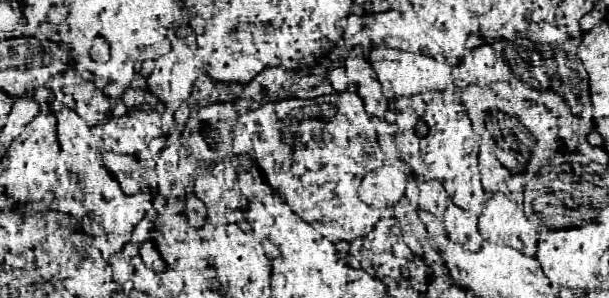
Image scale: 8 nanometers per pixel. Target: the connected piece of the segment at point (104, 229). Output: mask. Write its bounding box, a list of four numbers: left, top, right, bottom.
[57,109,151,281]

